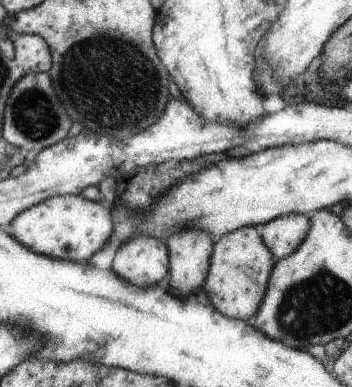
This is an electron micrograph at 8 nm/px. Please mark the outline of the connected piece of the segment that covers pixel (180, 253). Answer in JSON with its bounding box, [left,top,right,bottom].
[166,228,215,296]

